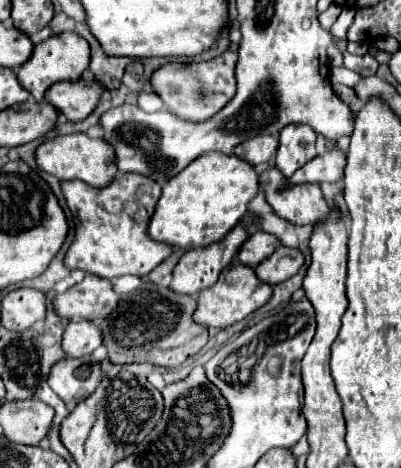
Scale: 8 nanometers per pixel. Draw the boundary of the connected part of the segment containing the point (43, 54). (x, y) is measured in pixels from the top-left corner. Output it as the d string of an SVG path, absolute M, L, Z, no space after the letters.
M59 33L59 35L49 37L43 43L35 45L31 59L19 67L17 77L19 77L19 83L33 95L35 101L43 101L43 97L51 85L55 85L59 81L81 79L83 71L89 67L89 59L91 59L91 49L83 37L79 37L77 33Z

